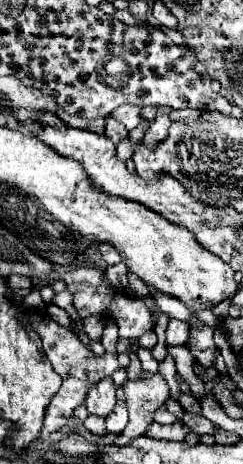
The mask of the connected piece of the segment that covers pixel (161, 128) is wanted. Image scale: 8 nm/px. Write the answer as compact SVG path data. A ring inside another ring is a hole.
M160 107L158 109L154 123L148 127L148 131L144 135L144 141L146 141L148 147L152 147L154 141L160 143L160 139L164 139L164 135L168 133L168 127L170 127L170 117L168 115L170 115L170 111L172 111L170 107Z

